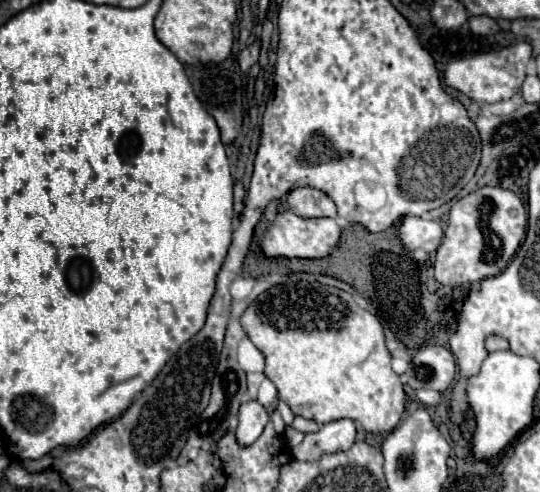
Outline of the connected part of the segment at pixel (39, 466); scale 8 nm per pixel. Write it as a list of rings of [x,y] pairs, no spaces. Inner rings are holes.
[[[43,456],[39,460],[27,460],[27,462],[19,462],[27,472],[43,472],[53,464],[53,456]]]

